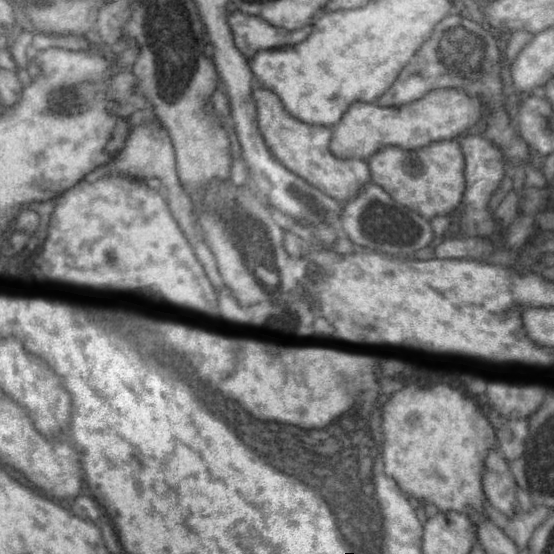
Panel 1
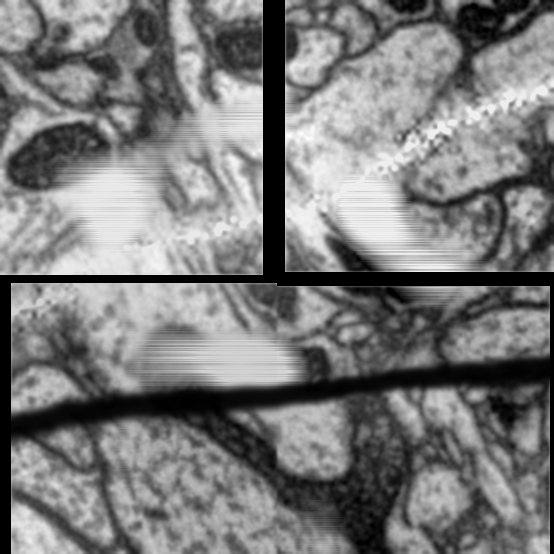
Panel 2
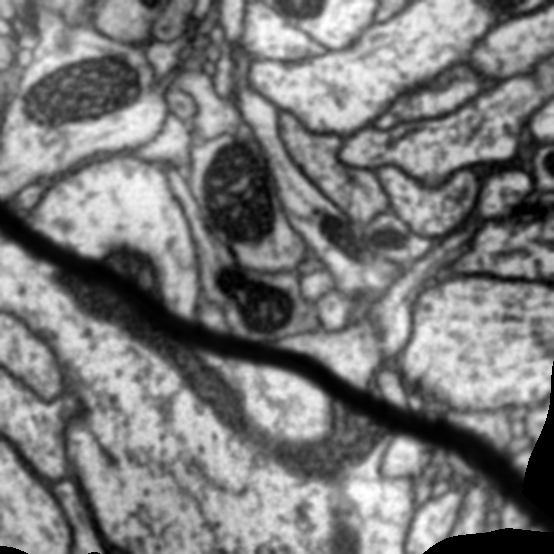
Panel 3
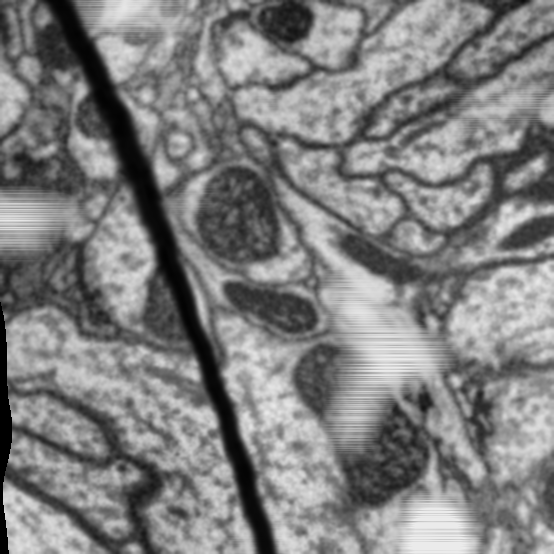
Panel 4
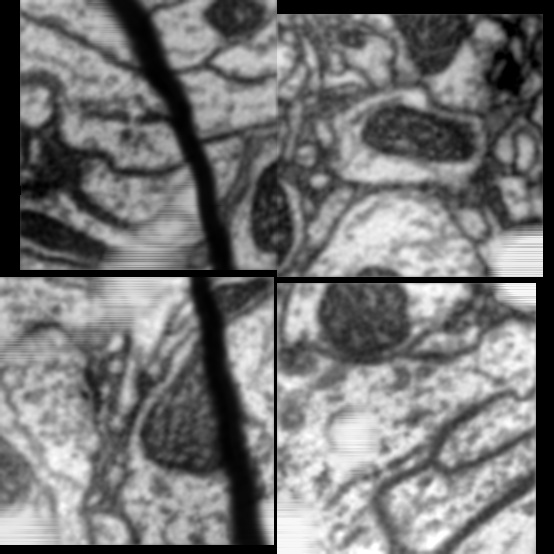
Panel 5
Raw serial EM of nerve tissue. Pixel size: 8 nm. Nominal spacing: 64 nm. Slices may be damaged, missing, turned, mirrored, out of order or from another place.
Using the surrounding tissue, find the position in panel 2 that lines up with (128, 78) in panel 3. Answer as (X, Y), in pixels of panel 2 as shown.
(102, 143)

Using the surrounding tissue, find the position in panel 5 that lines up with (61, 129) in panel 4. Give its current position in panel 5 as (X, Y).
(502, 153)

